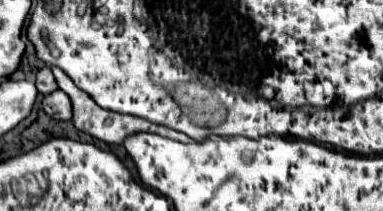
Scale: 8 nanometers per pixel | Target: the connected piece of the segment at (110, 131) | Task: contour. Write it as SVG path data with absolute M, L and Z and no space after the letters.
M52 67L52 73L58 81L58 87L70 97L72 101L72 109L74 109L74 125L76 129L92 135L94 139L100 139L104 143L122 143L124 137L132 135L132 133L138 133L138 131L150 131L150 133L158 133L162 137L168 137L168 139L176 139L180 143L194 143L188 135L180 133L180 131L174 131L170 127L164 127L164 125L158 125L156 123L150 123L150 121L144 121L144 119L138 119L138 117L132 117L132 115L120 115L120 113L114 113L114 111L108 111L108 109L102 109L100 105L96 105L96 101L92 101L92 97L88 97L88 93L84 93L82 89L78 89L74 85L74 81L58 67Z

